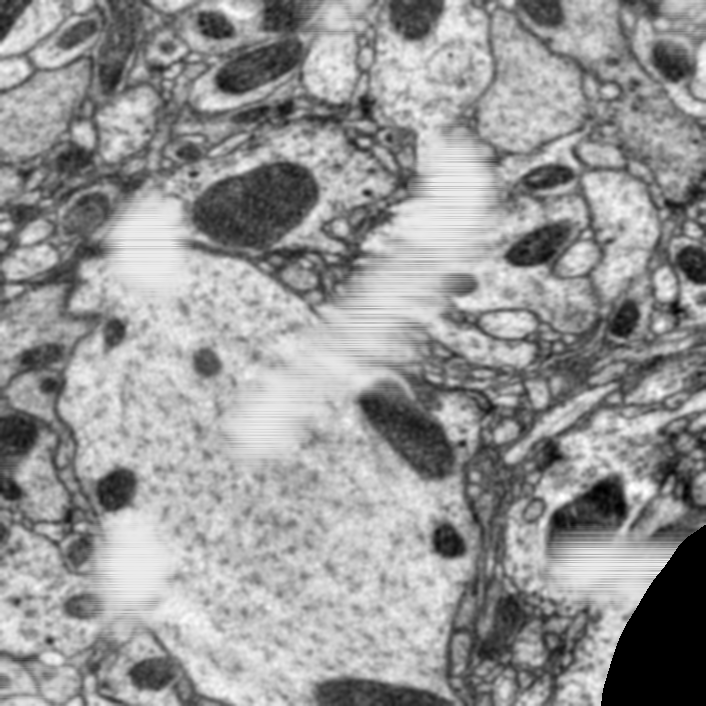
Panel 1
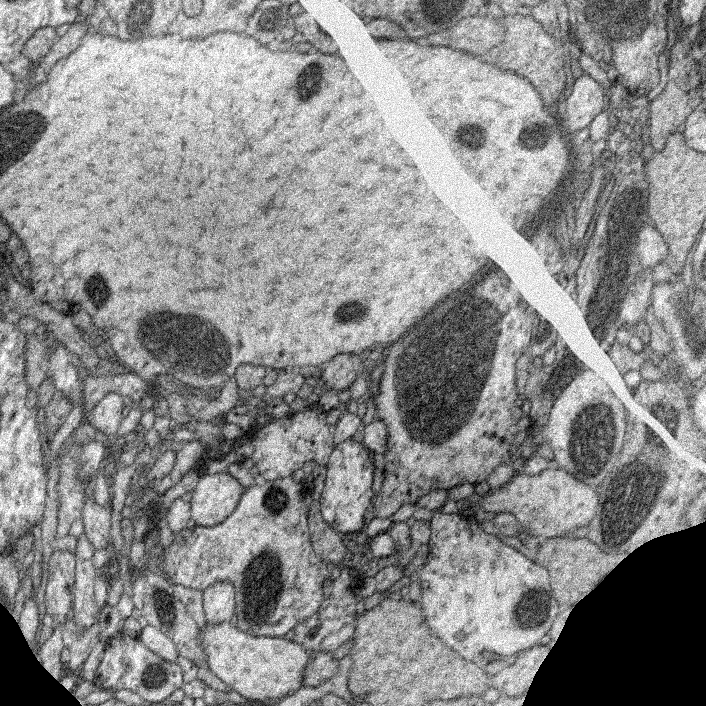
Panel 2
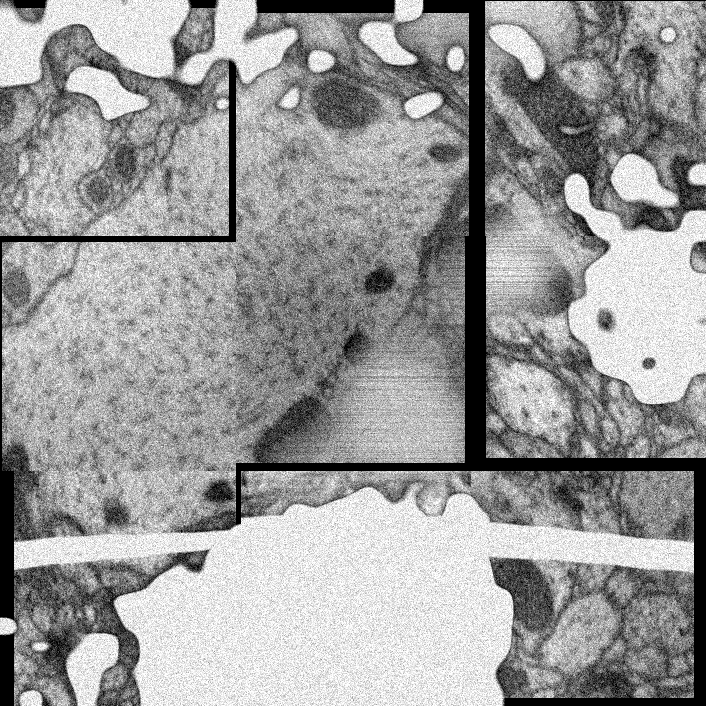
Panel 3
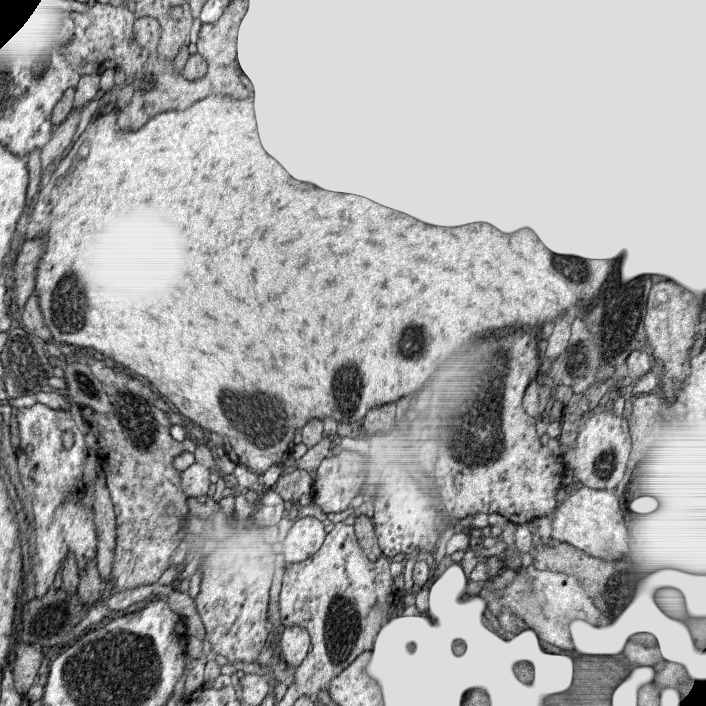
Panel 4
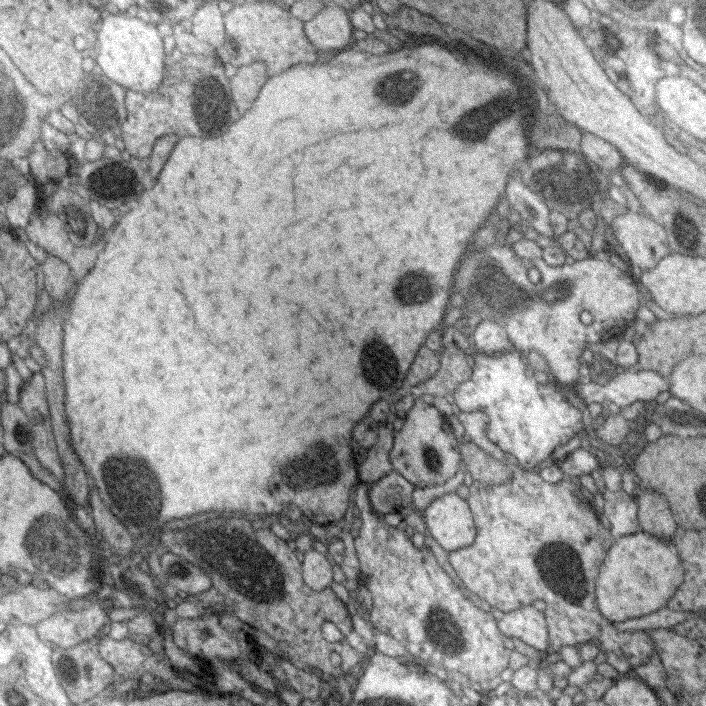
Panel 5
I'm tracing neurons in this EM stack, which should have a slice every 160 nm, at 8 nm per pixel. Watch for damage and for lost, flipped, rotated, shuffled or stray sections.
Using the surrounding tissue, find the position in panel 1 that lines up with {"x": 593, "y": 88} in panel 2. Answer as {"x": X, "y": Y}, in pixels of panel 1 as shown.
{"x": 5, "y": 262}

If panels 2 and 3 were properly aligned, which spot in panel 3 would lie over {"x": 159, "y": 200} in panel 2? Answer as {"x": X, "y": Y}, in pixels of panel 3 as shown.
{"x": 162, "y": 397}

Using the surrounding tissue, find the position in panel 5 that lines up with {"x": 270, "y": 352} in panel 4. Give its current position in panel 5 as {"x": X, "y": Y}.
{"x": 292, "y": 398}

